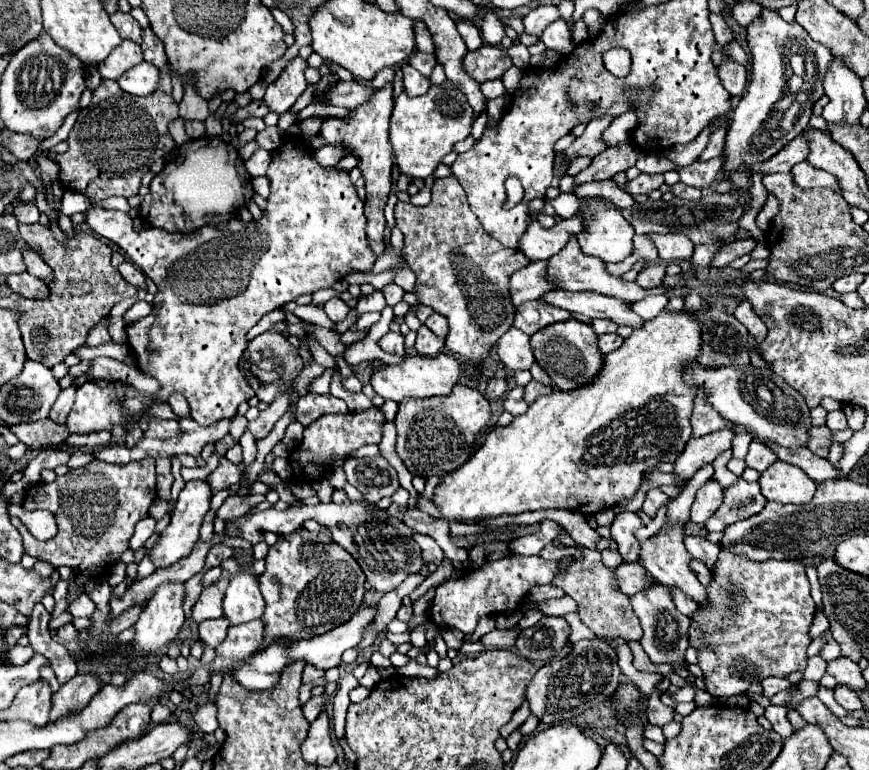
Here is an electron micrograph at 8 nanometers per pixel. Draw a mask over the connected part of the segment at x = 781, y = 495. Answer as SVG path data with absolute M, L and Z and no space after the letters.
M776 460L760 474L760 486L766 500L780 504L804 504L812 498L816 482L810 480L800 468Z

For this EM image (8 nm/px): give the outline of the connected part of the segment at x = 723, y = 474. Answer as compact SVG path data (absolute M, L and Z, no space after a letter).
M728 450L728 454L722 454L722 458L716 458L716 462L712 462L714 466L714 478L716 482L722 486L722 488L728 488L732 486L732 482L736 484L738 482L738 476L732 474L730 470L726 470L726 462L732 458L732 452Z

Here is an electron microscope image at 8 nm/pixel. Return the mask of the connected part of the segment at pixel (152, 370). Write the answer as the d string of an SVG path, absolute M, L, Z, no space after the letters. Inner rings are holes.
M290 136L290 140L284 140L284 144L274 150L272 164L268 168L272 192L264 216L258 222L252 220L242 224L238 218L234 218L224 226L202 226L196 230L196 234L170 234L160 228L136 232L132 228L132 218L124 212L108 212L98 206L92 206L86 212L86 222L90 228L98 236L118 244L128 258L158 286L152 312L146 318L128 324L124 330L126 344L136 356L138 370L156 378L160 390L156 394L148 394L122 380L110 380L108 386L84 382L76 390L76 402L66 420L70 434L90 434L112 430L114 426L128 426L126 412L130 412L130 416L148 414L154 404L166 404L174 392L180 392L188 400L192 418L202 426L210 426L220 418L232 418L238 404L254 396L254 390L238 370L238 362L248 346L248 330L256 326L264 314L286 306L298 296L314 294L320 288L330 288L350 272L368 272L372 268L376 258L364 232L364 204L356 196L348 172L336 172L334 168L320 166L306 148L308 146L302 138ZM118 386L124 390L124 400L118 400Z

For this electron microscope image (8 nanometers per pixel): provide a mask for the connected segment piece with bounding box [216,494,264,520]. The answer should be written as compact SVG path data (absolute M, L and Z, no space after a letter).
M230 494L228 500L216 510L216 518L230 520L230 518L242 516L242 514L246 514L250 508L254 508L262 500L264 500L264 496L260 496L260 494L248 494L244 498L240 498L236 494Z

